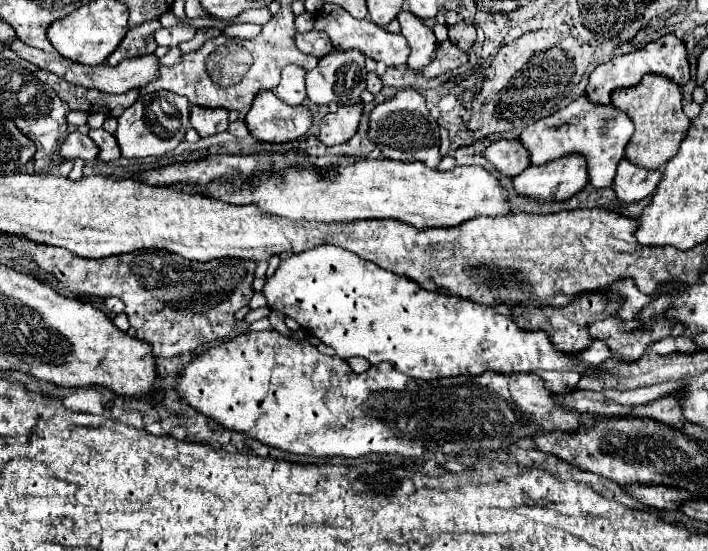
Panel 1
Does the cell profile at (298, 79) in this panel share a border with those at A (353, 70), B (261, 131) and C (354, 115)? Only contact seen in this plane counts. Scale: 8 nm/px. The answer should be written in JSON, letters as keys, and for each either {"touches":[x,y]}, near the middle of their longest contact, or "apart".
{"A":{"touches":[305,84]},"B":{"touches":[284,100]},"C":"apart"}

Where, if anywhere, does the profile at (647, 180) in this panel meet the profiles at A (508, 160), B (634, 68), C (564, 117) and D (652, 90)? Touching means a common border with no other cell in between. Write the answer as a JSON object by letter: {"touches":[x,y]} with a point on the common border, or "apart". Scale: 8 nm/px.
{"A":"apart","B":"apart","C":{"touches":[615,173]},"D":{"touches":[639,166]}}

